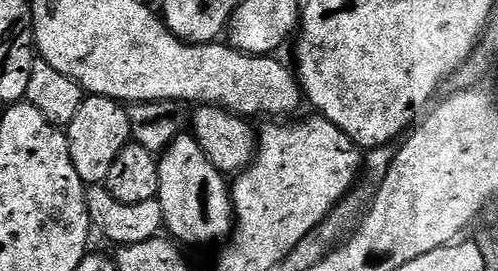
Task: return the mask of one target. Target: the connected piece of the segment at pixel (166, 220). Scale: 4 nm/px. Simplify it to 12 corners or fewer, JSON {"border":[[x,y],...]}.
{"border":[[194,135],[158,157],[164,229],[223,242],[231,191]]}

